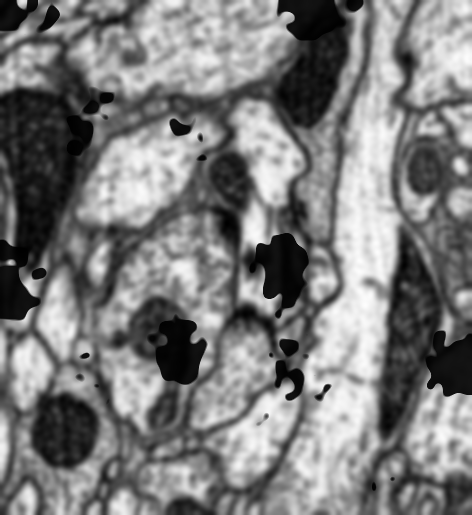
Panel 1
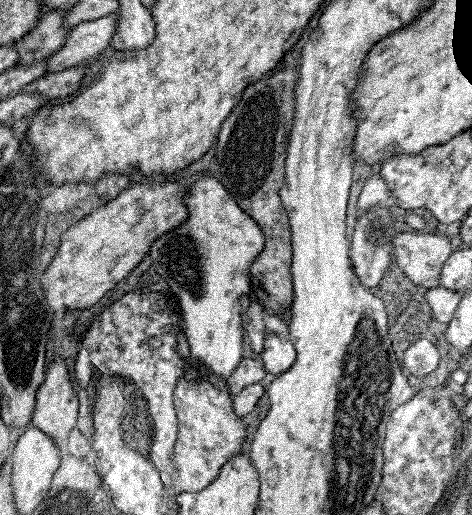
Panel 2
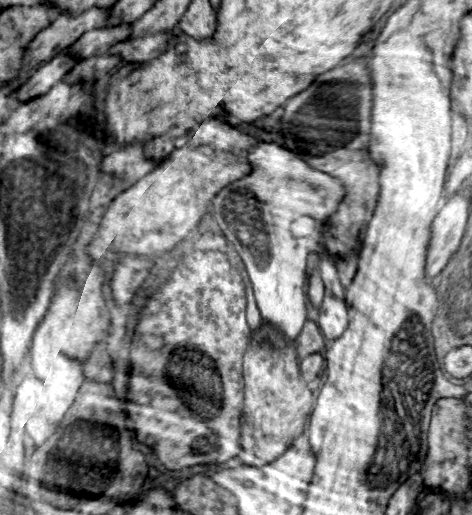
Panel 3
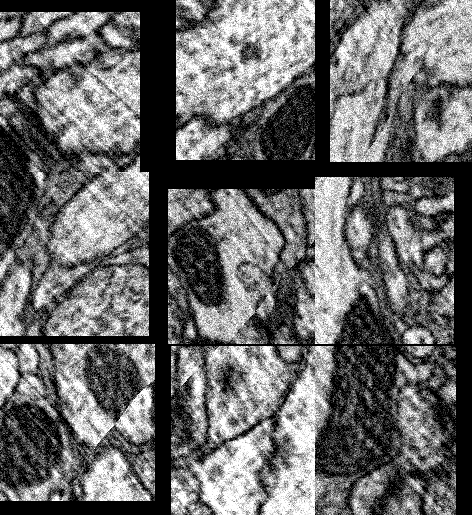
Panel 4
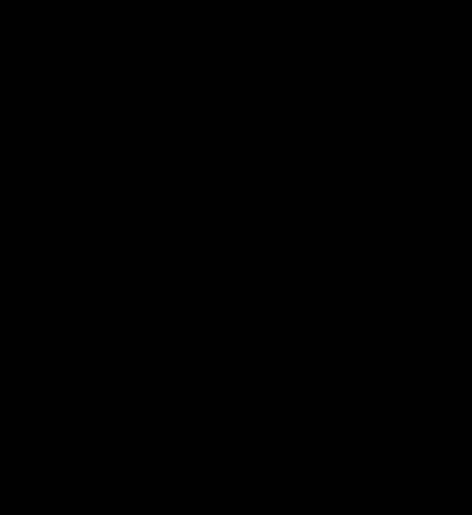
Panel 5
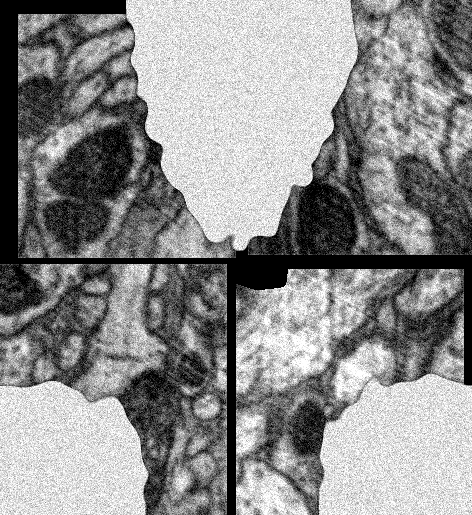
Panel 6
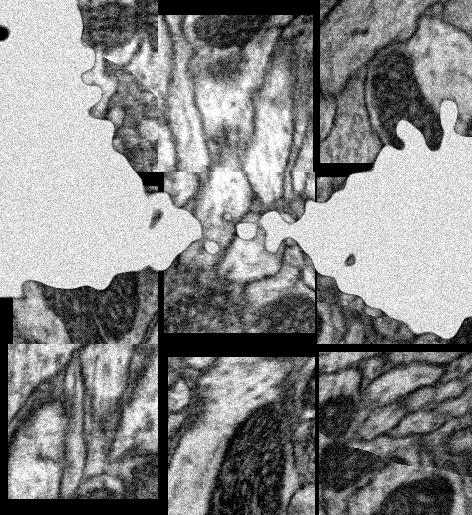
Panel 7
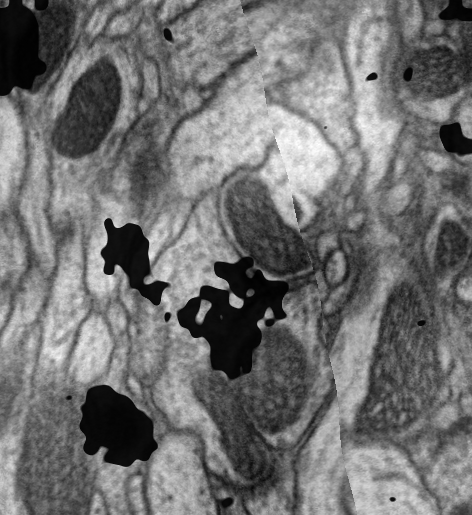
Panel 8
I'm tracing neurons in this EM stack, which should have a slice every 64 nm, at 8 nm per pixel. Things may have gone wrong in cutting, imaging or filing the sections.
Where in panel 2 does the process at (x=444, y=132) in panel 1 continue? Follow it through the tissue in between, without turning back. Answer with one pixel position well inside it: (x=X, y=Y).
(x=376, y=190)

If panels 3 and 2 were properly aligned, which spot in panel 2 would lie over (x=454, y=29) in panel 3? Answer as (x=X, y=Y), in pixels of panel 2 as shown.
(x=369, y=60)

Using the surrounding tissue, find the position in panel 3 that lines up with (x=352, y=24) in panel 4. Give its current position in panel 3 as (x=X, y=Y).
(x=404, y=8)

